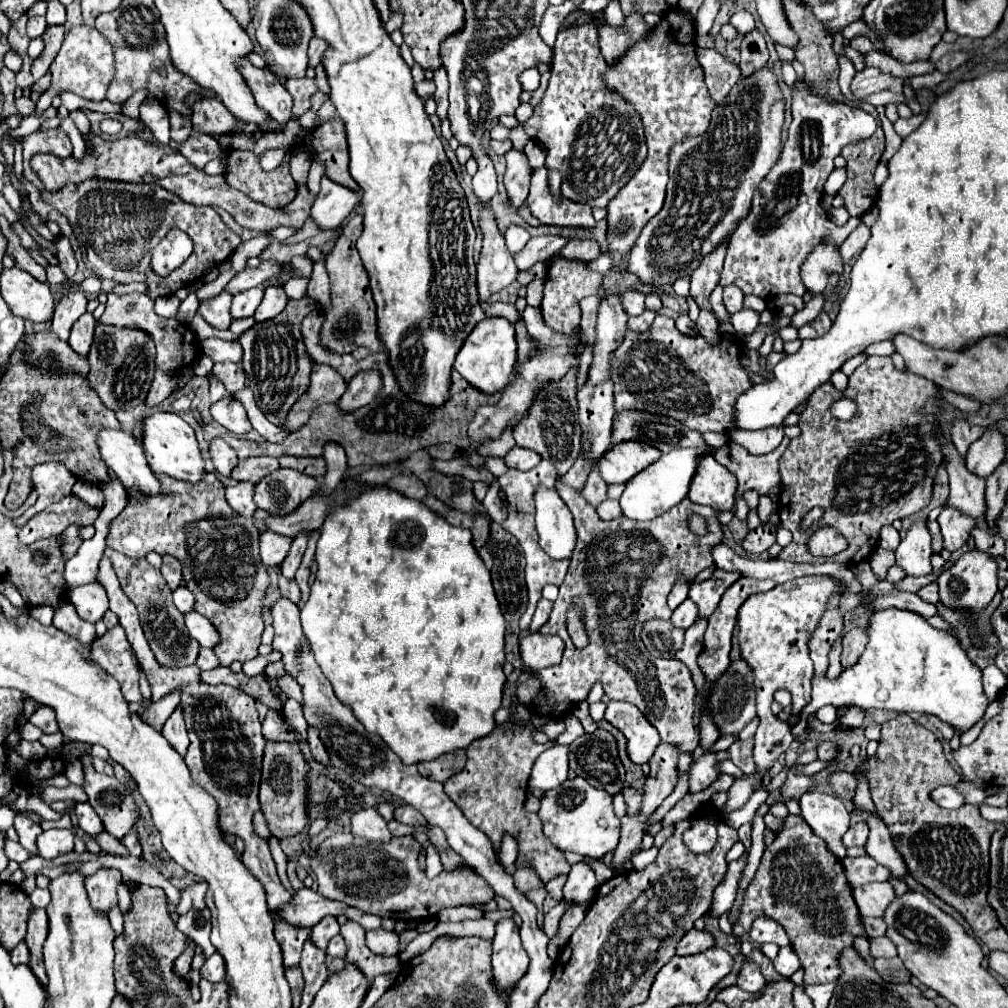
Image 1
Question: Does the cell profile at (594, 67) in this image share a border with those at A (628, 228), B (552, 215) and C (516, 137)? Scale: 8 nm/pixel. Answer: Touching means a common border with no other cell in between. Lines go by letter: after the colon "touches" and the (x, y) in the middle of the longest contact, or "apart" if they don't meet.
A: touches (643, 130)
B: touches (577, 202)
C: touches (525, 131)

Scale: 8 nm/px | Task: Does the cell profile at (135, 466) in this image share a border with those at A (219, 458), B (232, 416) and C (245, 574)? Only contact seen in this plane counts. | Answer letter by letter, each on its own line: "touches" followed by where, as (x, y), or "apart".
A: apart
B: apart
C: touches (150, 495)

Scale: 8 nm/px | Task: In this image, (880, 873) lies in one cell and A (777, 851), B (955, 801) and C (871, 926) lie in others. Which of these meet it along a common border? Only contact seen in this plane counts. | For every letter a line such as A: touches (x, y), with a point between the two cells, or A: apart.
A: touches (844, 874)
B: apart
C: apart

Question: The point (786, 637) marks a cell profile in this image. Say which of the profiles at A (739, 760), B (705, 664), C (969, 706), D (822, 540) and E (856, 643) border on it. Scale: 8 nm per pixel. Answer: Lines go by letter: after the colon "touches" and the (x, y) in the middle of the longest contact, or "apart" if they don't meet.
A: touches (755, 767)
B: touches (747, 598)
C: touches (811, 682)
D: apart
E: apart

